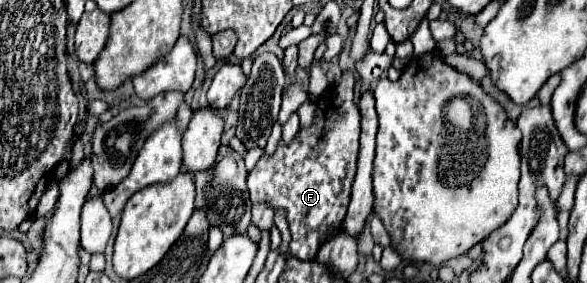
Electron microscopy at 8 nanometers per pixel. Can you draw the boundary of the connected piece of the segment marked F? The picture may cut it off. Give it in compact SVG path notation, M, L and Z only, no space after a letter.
M343 71L339 85L325 89L317 101L317 113L309 127L299 127L299 133L285 143L277 143L273 155L263 153L251 175L247 189L251 203L265 203L283 209L287 215L291 243L289 253L301 261L313 261L319 247L341 229L351 199L351 183L357 169L359 153L359 107L353 101L355 73Z

